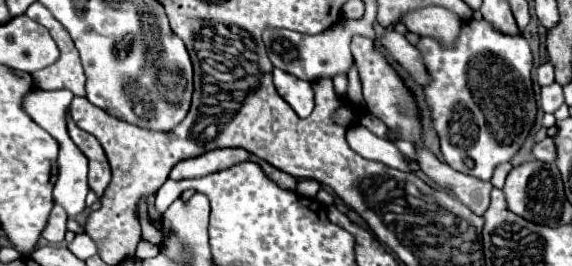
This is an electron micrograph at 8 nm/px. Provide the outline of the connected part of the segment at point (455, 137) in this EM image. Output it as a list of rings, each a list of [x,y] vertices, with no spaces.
[[[467,19],[463,21],[461,35],[453,47],[441,47],[435,39],[423,37],[417,49],[423,53],[427,71],[431,75],[431,83],[425,85],[425,95],[431,107],[435,131],[441,139],[441,153],[445,161],[455,171],[477,177],[481,181],[489,181],[497,165],[509,163],[517,155],[529,137],[531,127],[535,125],[537,103],[531,83],[533,55],[529,43],[525,37],[509,37],[495,31],[485,19]]]

